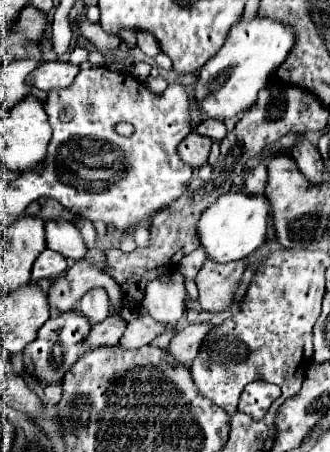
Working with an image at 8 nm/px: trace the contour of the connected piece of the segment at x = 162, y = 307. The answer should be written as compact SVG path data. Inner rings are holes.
M179 271L163 273L161 277L153 279L145 287L145 307L149 315L165 325L171 325L165 335L159 335L159 339L153 339L151 345L155 347L167 347L171 341L171 329L177 325L185 311L185 277Z

